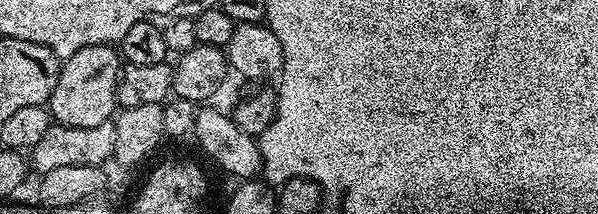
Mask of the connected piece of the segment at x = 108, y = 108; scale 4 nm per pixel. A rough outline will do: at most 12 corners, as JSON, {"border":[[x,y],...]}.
{"border":[[80,47],[46,104],[59,125],[96,127],[118,107],[123,58]]}

